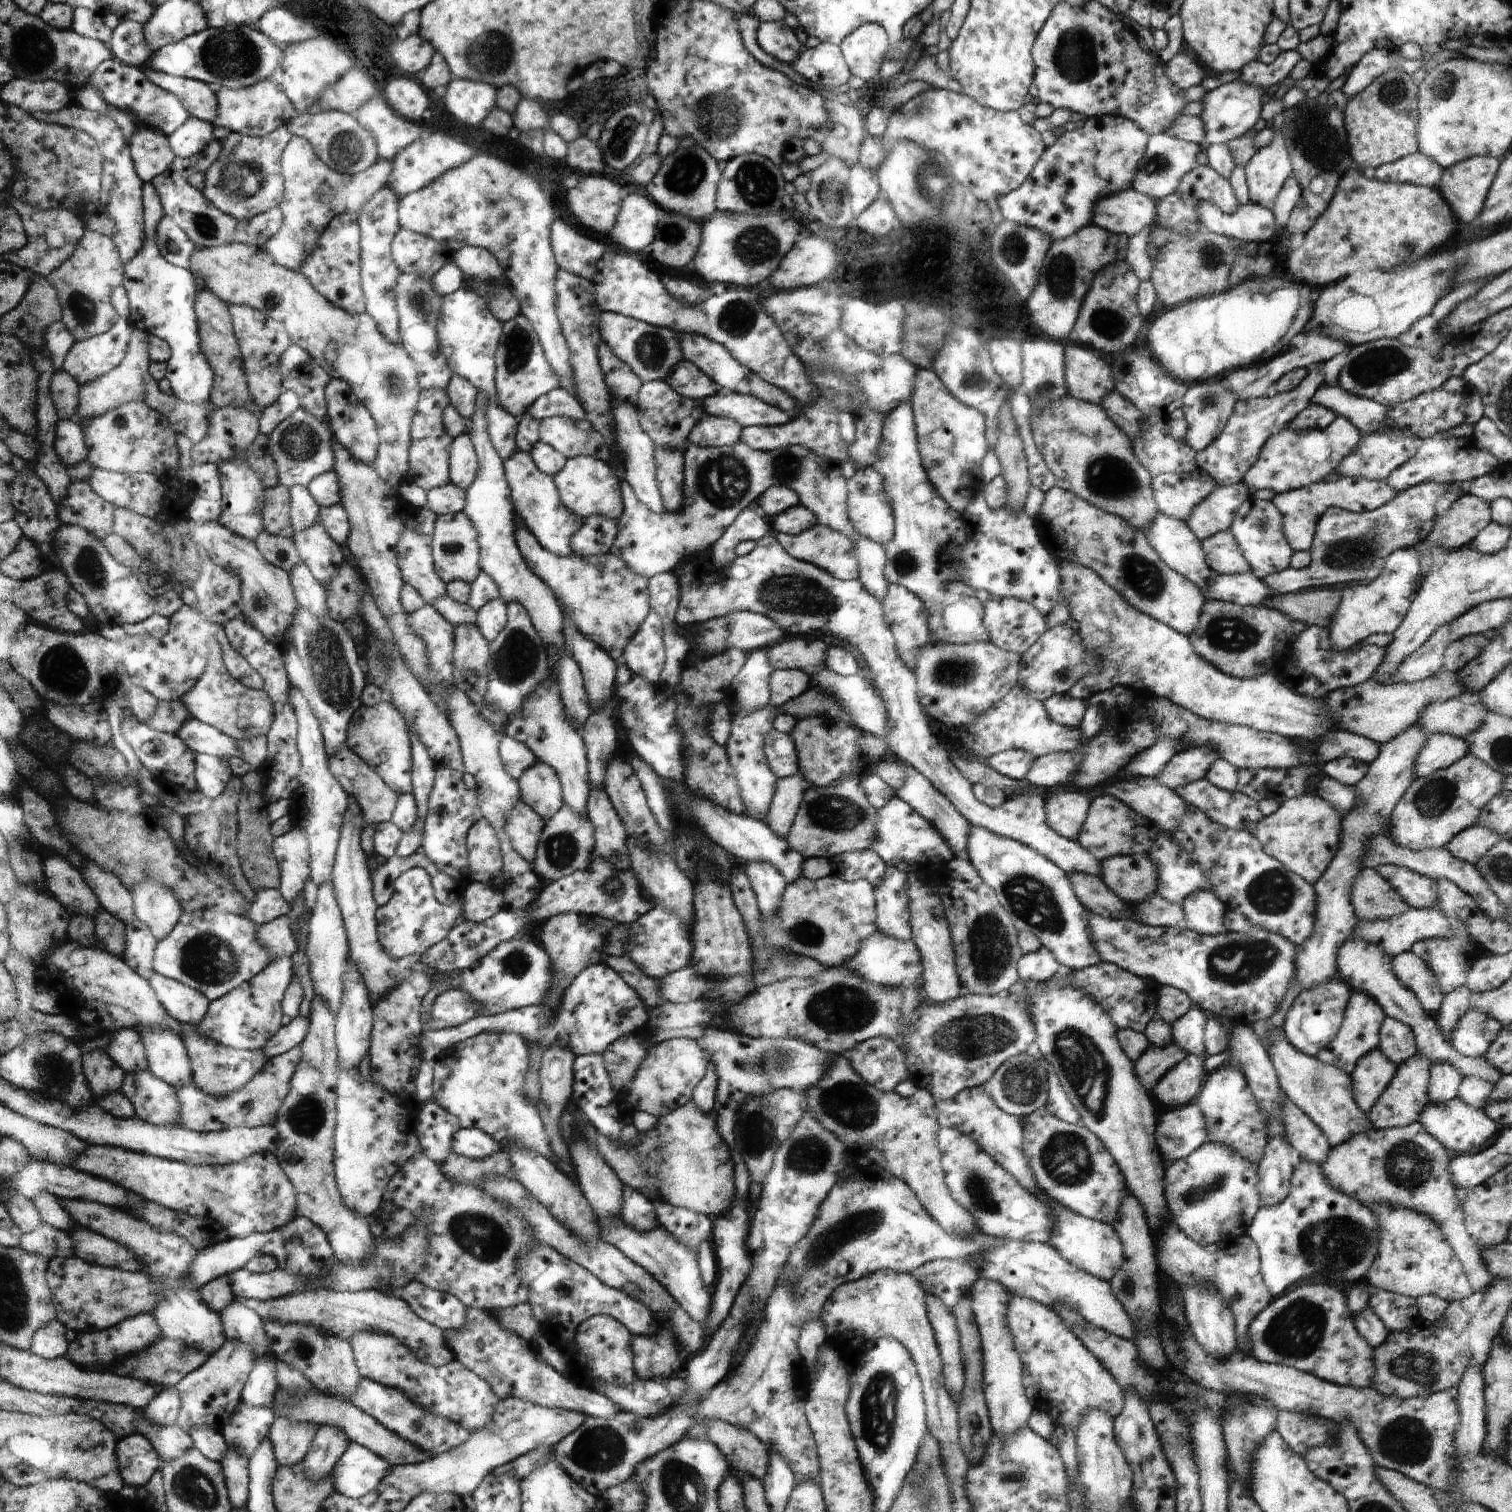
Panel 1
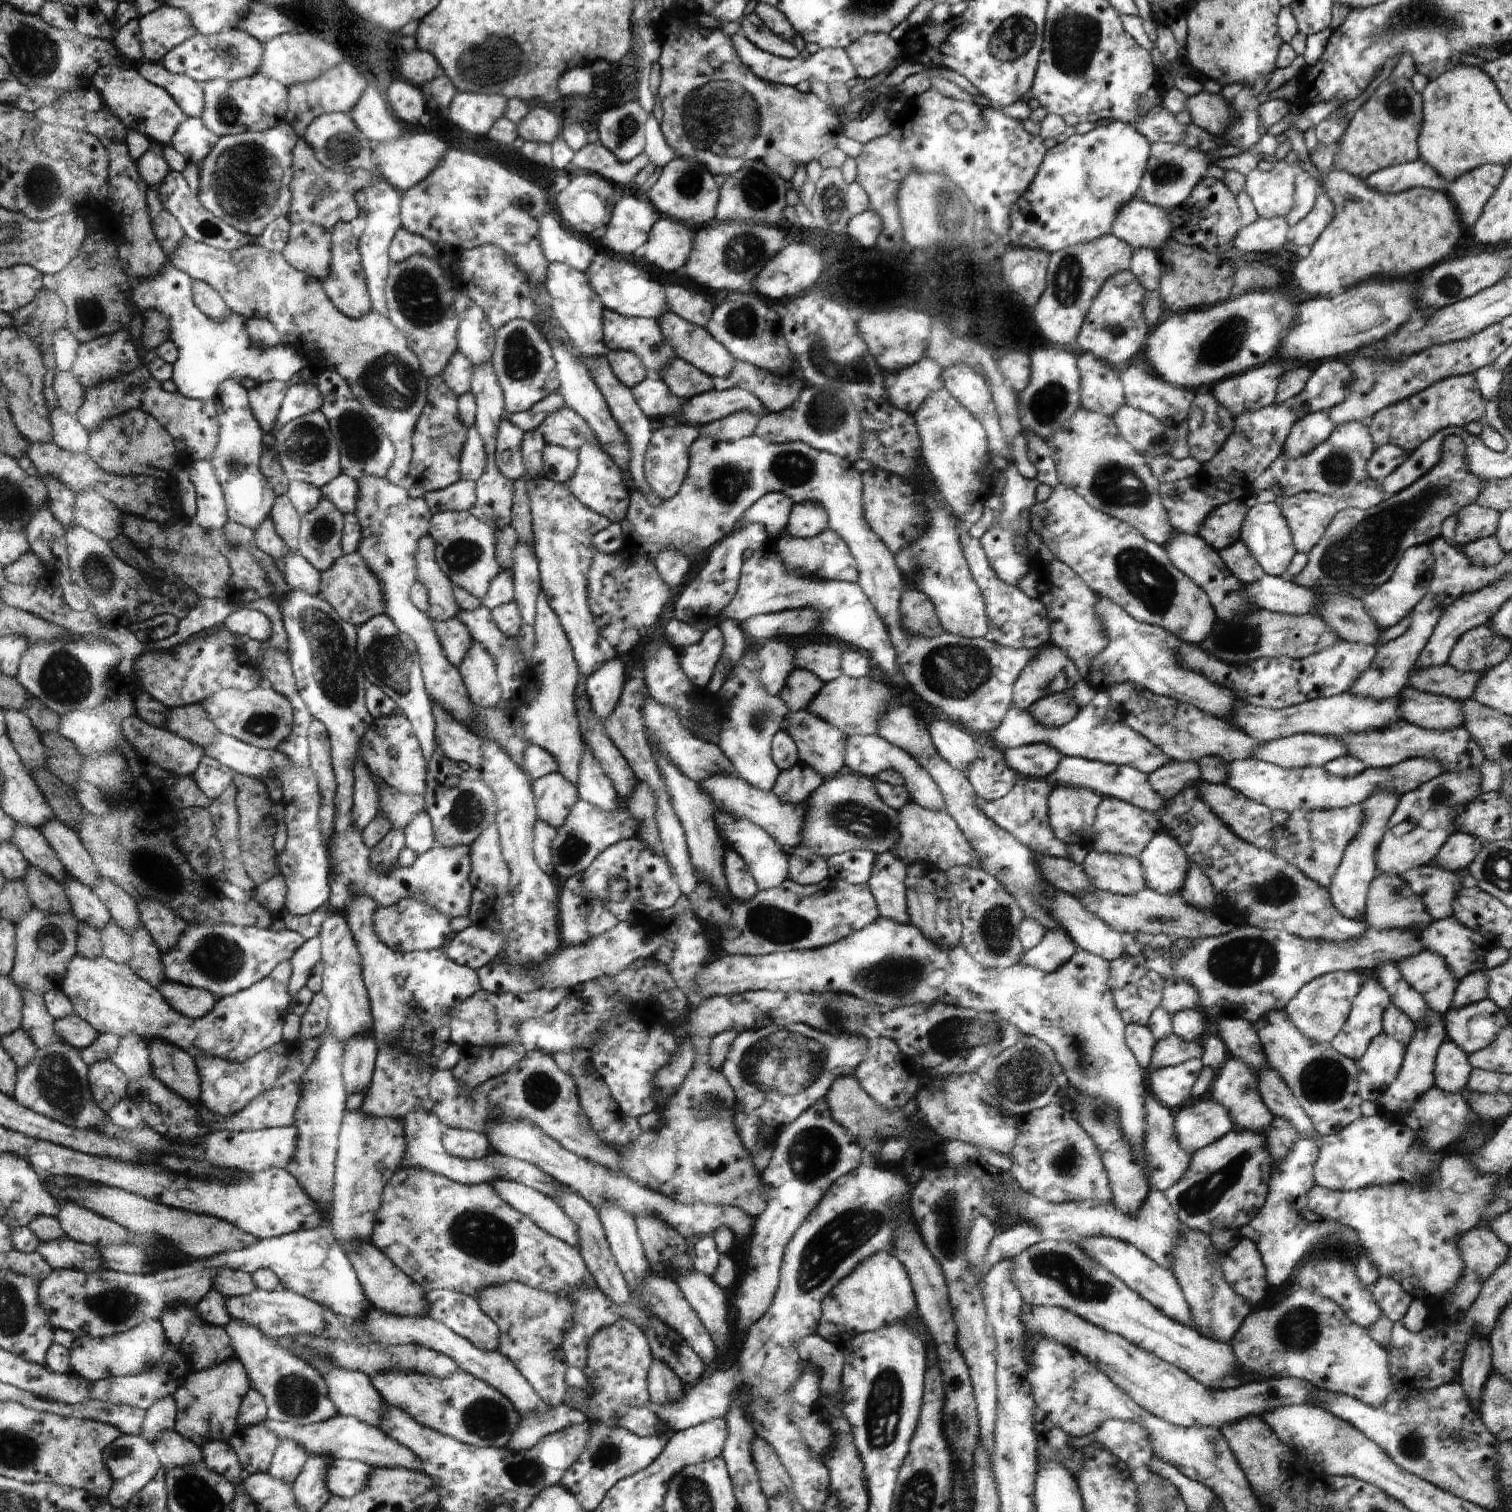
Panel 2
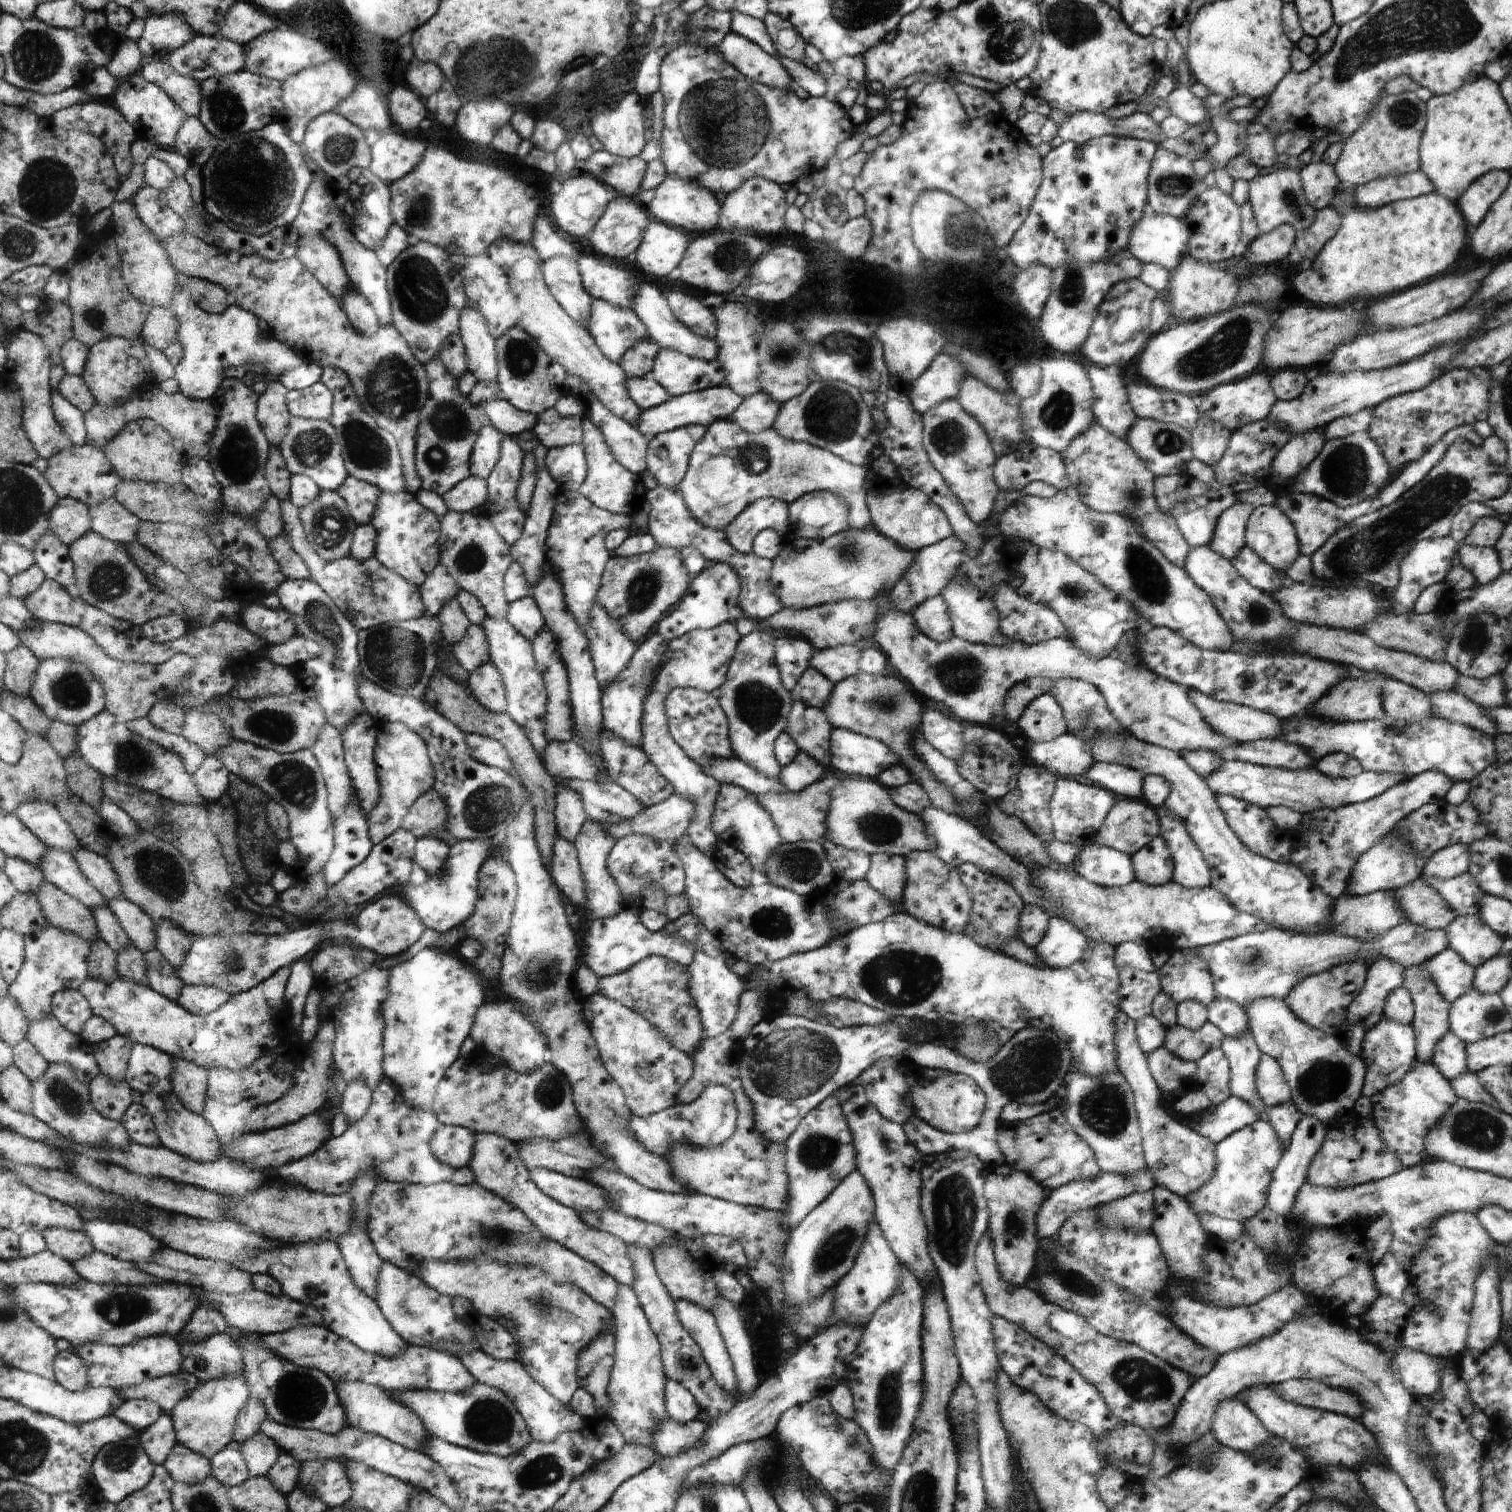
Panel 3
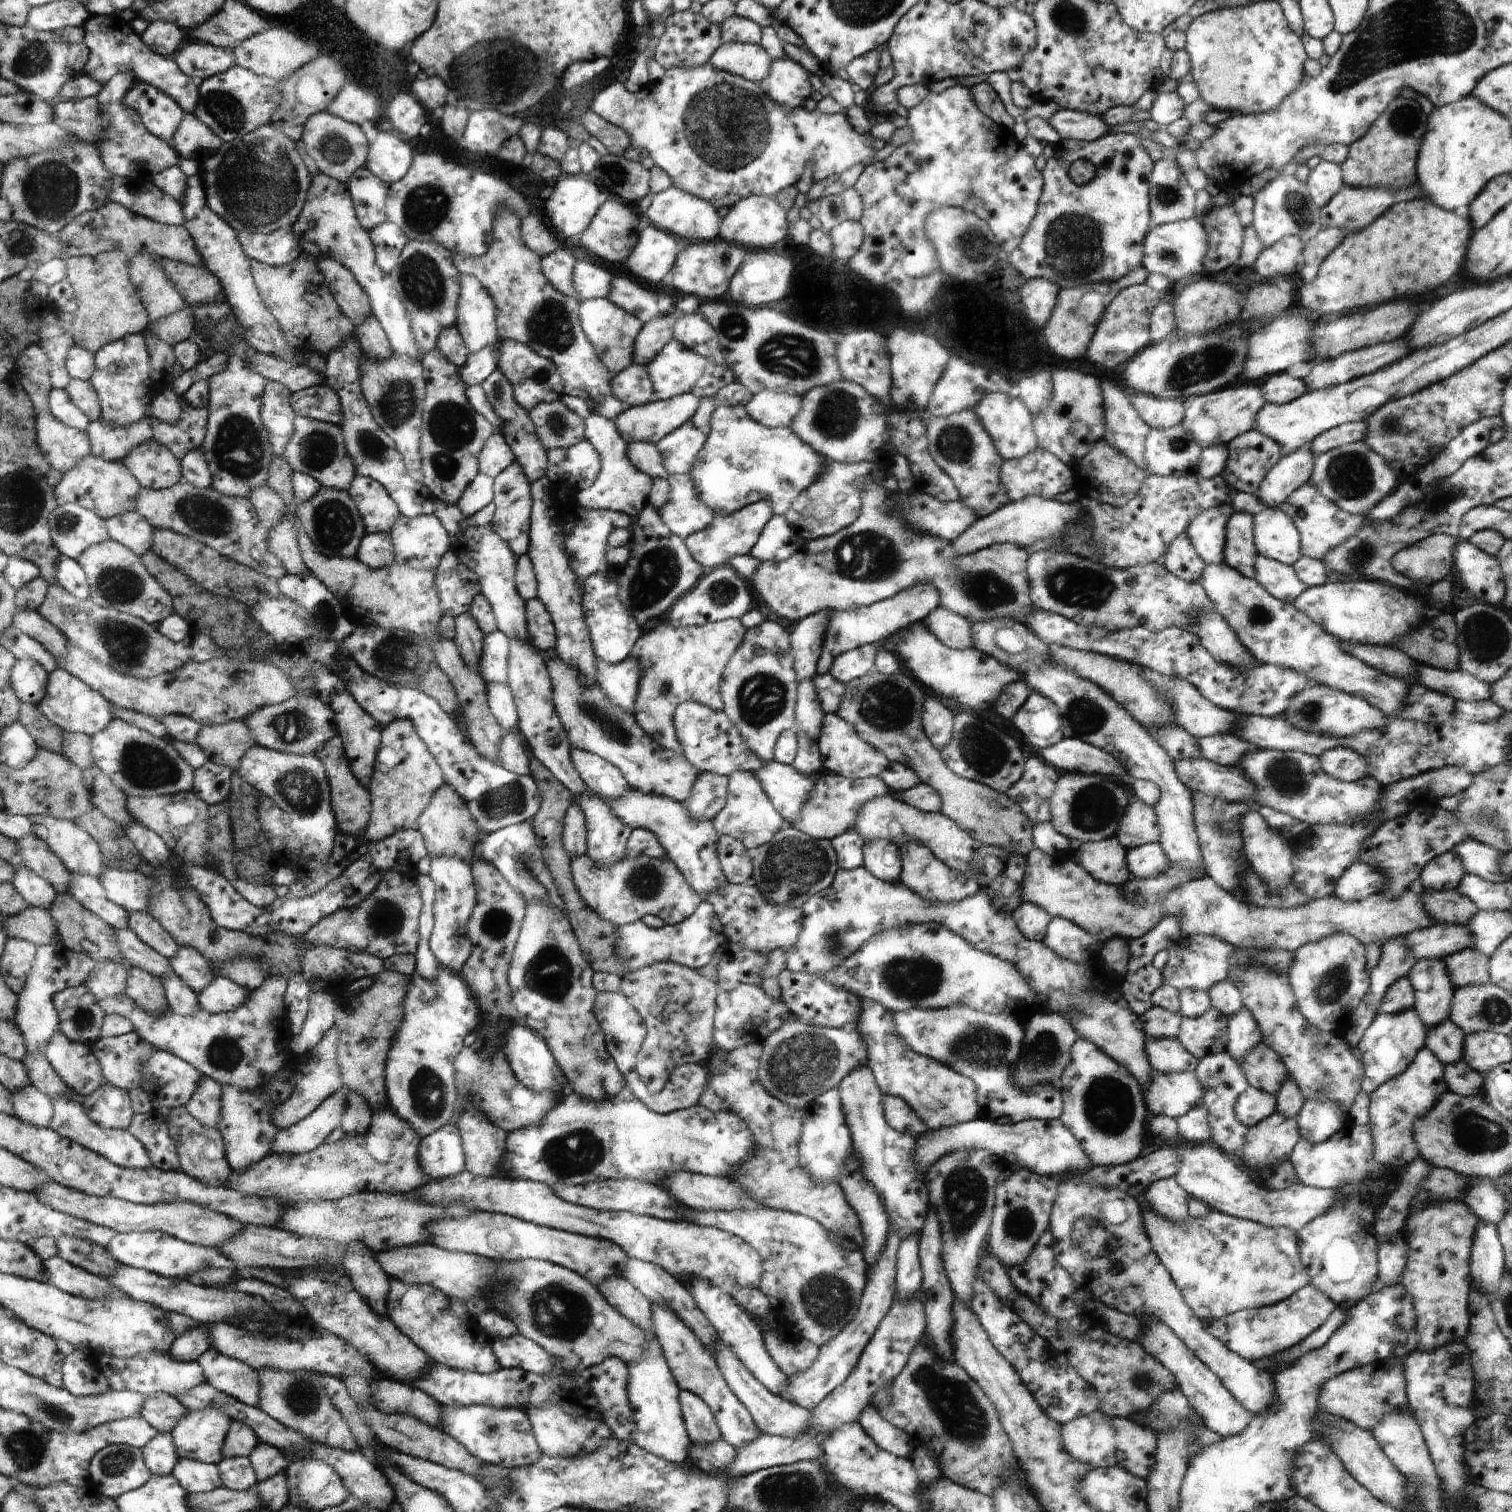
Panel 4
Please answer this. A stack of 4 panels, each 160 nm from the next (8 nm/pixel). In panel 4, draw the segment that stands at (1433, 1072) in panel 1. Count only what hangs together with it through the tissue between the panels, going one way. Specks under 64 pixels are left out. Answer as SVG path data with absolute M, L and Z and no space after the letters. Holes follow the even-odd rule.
M1449 1018L1427 1029L1425 1046L1443 1065L1454 1064L1463 1059L1465 1032Z

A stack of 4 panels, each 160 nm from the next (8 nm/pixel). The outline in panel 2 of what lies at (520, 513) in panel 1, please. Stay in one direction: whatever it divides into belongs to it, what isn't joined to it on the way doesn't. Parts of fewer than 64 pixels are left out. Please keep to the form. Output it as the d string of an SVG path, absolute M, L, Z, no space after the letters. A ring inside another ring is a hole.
M542 475L538 478L526 476L526 492L530 498L533 550L538 560L542 591L570 642L579 675L584 679L594 676L598 666L617 654L616 648L610 646L598 630L596 619L589 609L588 594L588 570L594 554L598 553L593 539L611 524L610 519L578 502L566 483L555 482Z

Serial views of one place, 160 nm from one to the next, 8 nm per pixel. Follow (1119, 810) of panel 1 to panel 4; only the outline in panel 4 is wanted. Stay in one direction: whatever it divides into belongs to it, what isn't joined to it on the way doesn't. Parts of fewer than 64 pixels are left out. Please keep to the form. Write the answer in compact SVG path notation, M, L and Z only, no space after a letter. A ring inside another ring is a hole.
M1135 799L1121 818L1114 836L1128 852L1130 849L1159 842L1160 827L1153 806Z

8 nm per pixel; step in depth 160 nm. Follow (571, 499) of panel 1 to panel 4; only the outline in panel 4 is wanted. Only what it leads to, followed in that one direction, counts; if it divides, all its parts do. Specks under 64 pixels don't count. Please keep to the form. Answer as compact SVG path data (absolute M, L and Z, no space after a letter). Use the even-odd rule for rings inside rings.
M590 413L585 420L585 440L599 452L601 458L601 471L595 478L594 484L588 489L581 490L576 496L575 503L590 509L616 511L630 515L634 520L640 516L648 506L650 494L654 485L649 474L633 465L627 455L628 443L618 434L614 421L605 419L599 414Z

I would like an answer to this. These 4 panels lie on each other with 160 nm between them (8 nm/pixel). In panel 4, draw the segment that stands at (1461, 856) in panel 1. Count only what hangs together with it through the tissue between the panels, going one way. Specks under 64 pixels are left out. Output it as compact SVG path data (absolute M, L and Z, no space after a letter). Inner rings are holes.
M1452 850L1427 862L1420 871L1419 878L1422 882L1423 892L1451 891L1457 888L1466 873L1463 858Z

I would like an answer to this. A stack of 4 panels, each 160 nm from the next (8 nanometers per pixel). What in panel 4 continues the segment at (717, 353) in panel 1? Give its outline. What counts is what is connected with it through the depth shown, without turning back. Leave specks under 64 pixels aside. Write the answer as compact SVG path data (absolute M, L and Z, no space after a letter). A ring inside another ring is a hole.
M615 276L607 299L647 323L666 314L659 310L657 296L632 278Z

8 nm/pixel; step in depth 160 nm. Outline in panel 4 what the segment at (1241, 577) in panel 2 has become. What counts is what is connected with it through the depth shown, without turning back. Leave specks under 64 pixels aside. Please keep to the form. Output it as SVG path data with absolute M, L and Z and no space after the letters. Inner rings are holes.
M1258 554L1255 558L1255 579L1266 592L1282 602L1293 603L1307 586L1298 578L1293 566Z

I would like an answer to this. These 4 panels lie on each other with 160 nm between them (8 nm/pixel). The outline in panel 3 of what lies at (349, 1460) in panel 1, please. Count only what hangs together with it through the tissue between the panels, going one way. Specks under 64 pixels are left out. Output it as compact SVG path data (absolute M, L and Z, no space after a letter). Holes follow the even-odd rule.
M336 1458L325 1462L322 1460L302 1462L298 1487L304 1491L314 1492L314 1496L319 1497L328 1508L351 1504L353 1496L352 1480L345 1470L344 1463Z

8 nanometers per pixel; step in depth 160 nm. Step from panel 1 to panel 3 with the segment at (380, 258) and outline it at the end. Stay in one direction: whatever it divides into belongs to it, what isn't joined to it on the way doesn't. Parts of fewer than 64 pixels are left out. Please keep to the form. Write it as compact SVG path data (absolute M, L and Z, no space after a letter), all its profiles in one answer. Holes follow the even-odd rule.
M363 169L362 175L366 178L370 192L364 196L364 206L366 208L366 216L360 216L354 220L354 236L358 236L358 240L362 238L362 244L366 242L366 248L376 252L377 246L380 245L382 238L385 237L389 226L394 223L390 214L389 202L391 199L388 184L381 181L372 171Z

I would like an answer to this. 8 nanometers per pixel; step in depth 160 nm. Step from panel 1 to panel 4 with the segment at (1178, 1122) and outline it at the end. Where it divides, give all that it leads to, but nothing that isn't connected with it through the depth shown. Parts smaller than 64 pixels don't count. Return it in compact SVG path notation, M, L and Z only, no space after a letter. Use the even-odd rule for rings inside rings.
M1249 1086L1235 1104L1236 1116L1246 1126L1254 1126L1277 1112L1277 1096Z

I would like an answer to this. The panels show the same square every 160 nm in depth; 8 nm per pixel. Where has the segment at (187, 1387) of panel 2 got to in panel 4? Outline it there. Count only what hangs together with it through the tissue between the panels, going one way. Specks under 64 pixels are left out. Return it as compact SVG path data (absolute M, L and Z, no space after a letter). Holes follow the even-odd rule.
M215 1407L190 1412L172 1432L178 1454L182 1459L218 1464L224 1457L224 1446L231 1424L232 1420L228 1415Z

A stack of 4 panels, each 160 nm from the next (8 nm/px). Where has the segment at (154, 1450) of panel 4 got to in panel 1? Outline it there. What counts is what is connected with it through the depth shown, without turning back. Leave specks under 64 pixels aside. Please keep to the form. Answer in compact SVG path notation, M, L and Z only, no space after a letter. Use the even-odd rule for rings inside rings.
M177 1387L160 1392L150 1407L143 1411L147 1418L158 1424L177 1424L182 1410L182 1398Z

